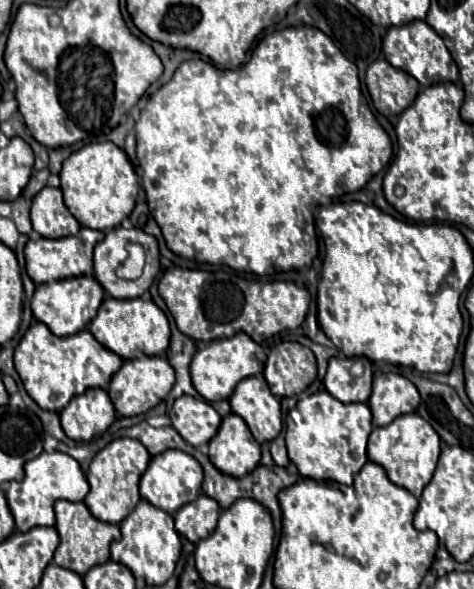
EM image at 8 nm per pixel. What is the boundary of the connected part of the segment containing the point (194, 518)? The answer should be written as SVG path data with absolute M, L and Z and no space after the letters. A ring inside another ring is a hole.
M201 495L197 501L183 505L175 513L175 529L191 543L197 543L215 531L219 513L221 509L217 501L207 495Z

